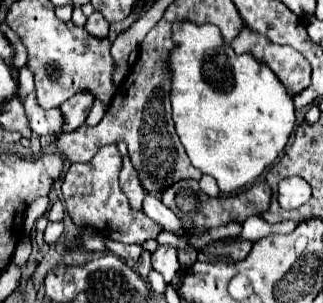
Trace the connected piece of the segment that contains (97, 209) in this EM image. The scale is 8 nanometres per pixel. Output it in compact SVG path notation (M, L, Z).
M107 145L87 163L73 163L63 177L63 199L65 207L75 221L75 225L91 225L101 235L121 241L121 243L145 243L147 239L155 239L163 229L153 219L145 217L145 213L135 211L123 191L119 189L119 171L121 171L121 155L117 145Z

